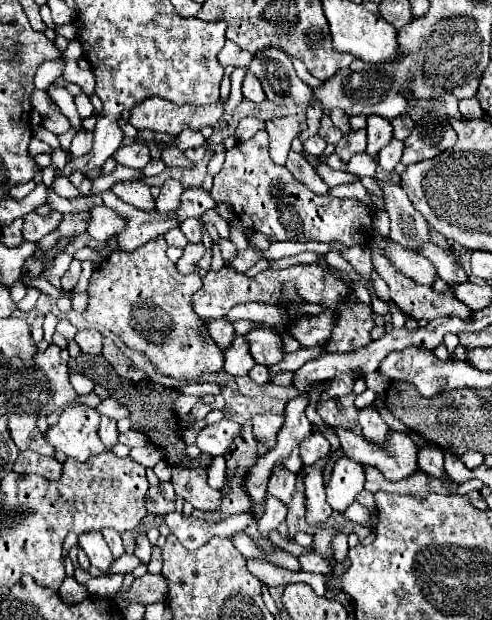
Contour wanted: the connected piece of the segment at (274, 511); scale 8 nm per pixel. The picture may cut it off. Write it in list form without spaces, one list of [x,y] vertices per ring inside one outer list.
[[[267,496],[265,500],[265,514],[263,518],[259,520],[259,528],[261,528],[261,534],[269,534],[271,530],[275,530],[287,516],[287,506],[277,500],[275,496]]]

